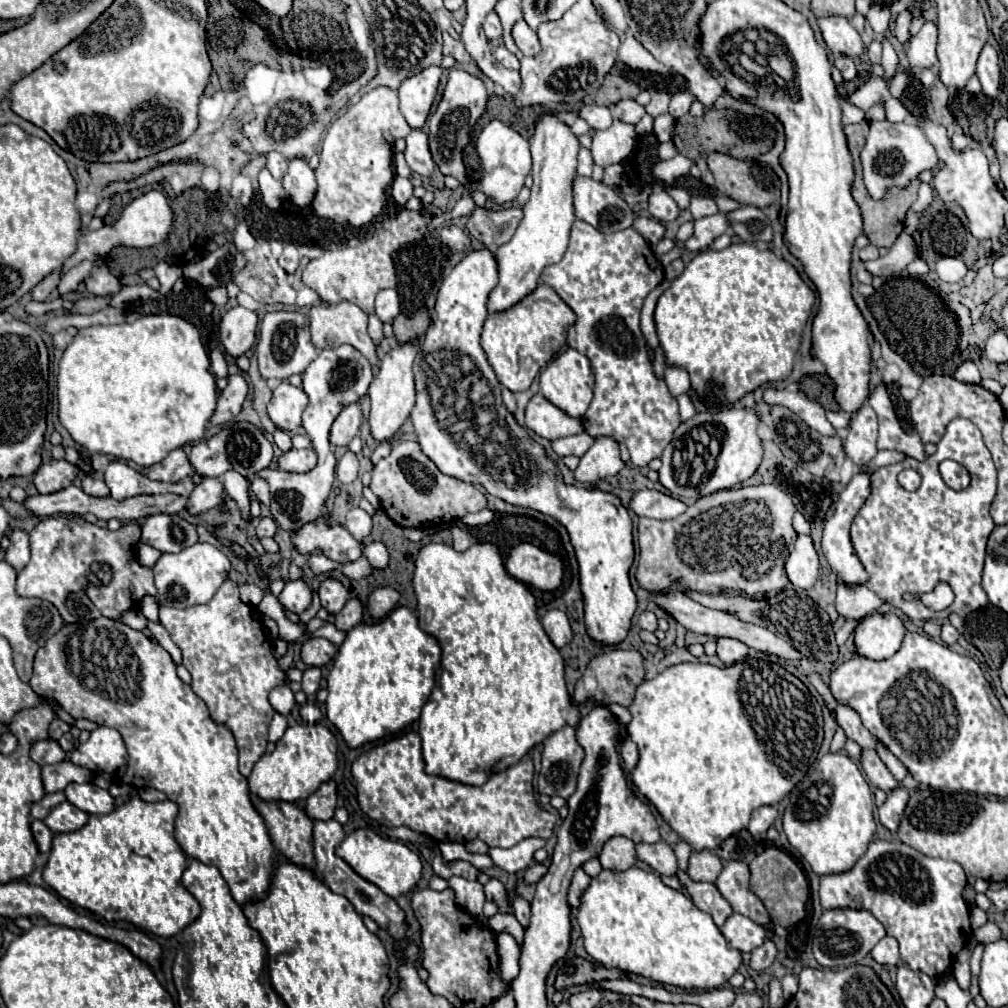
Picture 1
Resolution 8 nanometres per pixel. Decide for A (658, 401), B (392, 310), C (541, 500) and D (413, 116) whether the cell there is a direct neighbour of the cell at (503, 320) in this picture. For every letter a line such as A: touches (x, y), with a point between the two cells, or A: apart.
A: touches (566, 305)
B: apart
C: touches (486, 354)
D: apart

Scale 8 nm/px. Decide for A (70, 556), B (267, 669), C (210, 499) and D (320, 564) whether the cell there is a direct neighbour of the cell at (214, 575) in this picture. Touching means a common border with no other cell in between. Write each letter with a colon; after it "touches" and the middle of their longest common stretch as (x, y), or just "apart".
A: touches (154, 583)
B: touches (195, 603)
C: apart
D: apart

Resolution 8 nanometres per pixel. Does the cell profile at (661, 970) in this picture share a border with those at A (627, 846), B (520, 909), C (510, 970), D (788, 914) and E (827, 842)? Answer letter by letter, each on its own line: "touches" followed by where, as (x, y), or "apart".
A: touches (618, 869)
B: apart
C: apart
D: apart
E: apart

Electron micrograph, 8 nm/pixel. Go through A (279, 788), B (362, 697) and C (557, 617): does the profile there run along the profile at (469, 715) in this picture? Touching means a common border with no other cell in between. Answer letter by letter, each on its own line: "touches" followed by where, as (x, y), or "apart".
A: apart
B: touches (429, 634)
C: touches (548, 635)

